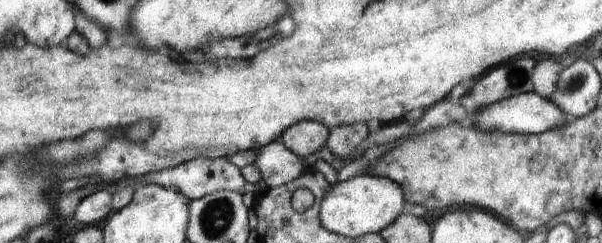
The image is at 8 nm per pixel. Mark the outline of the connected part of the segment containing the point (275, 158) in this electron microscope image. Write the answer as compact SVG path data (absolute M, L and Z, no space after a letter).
M279 141L260 148L255 164L260 168L267 188L288 183L306 172L315 170L314 165L304 164L299 155L286 149Z

